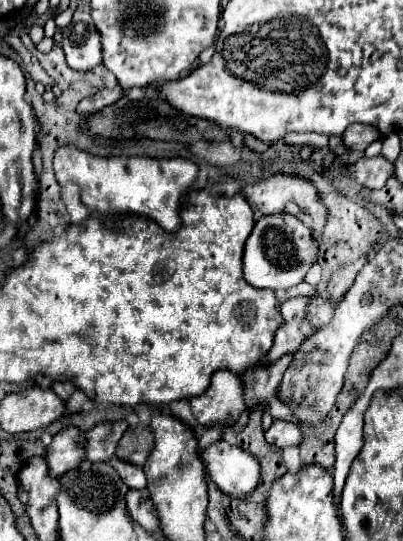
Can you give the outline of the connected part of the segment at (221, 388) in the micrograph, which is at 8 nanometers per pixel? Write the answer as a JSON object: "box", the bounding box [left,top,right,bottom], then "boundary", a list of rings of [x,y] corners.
{"box":[190,369,246,427],"boundary":[[[226,369],[216,371],[210,387],[202,395],[190,399],[190,407],[196,423],[202,427],[214,425],[216,421],[222,425],[238,423],[246,413],[242,377]]]}

